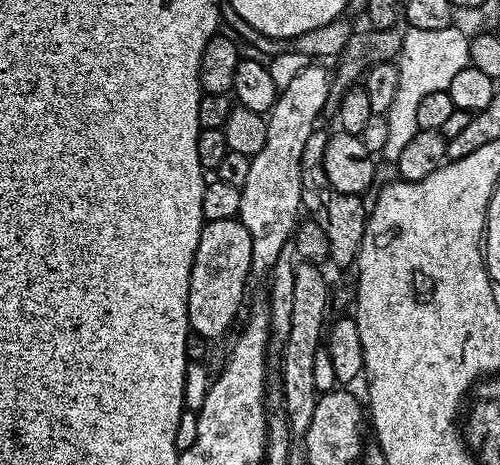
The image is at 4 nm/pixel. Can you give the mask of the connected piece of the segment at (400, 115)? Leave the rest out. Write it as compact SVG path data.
M410 29L396 60L399 71L399 91L391 103L389 112L384 114L387 119L387 144L383 146L380 156L386 161L396 162L402 154L403 147L419 132L416 116L423 99L433 92L448 90L451 79L469 65L469 38L455 29L440 29L439 31L419 31Z

